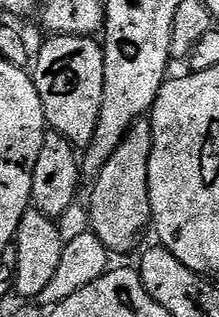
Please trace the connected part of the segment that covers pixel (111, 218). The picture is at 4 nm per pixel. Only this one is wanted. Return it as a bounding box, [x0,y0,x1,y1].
[86,118,152,256]

